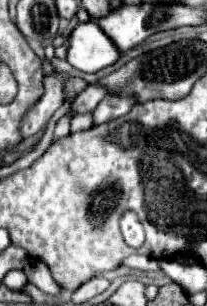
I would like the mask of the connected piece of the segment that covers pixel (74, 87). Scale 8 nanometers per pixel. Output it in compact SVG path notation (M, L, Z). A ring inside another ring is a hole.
M71 78L67 84L65 84L65 94L67 94L67 100L73 100L75 94L83 92L87 88L87 82L81 80L81 78Z

